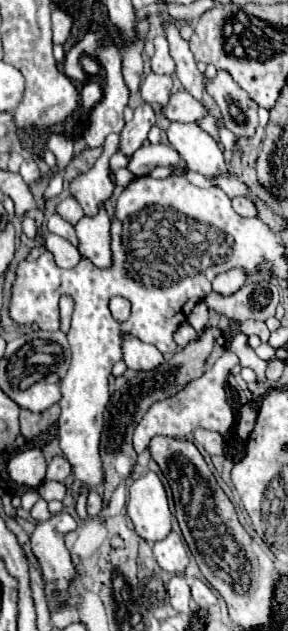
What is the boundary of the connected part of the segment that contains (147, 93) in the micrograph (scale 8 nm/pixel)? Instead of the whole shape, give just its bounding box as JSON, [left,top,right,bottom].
[141,72,173,106]

